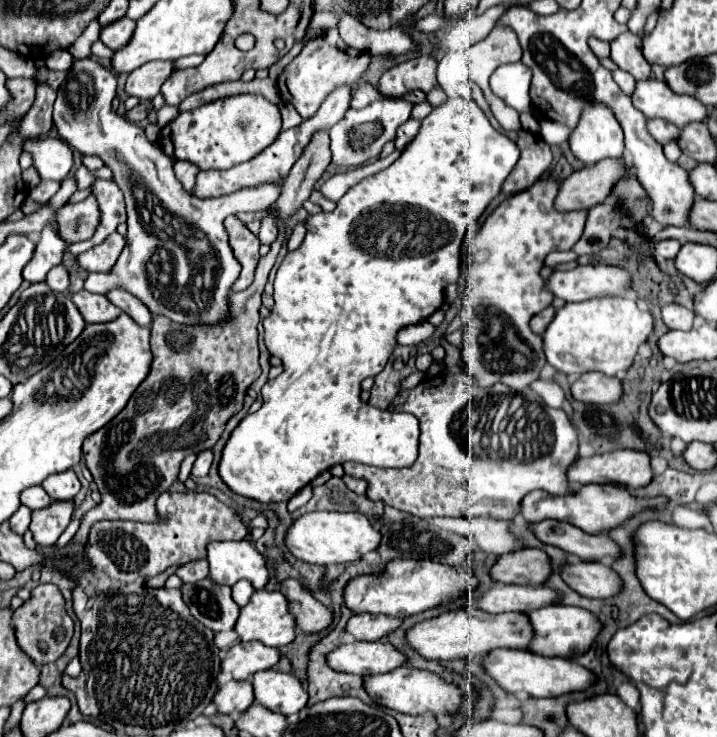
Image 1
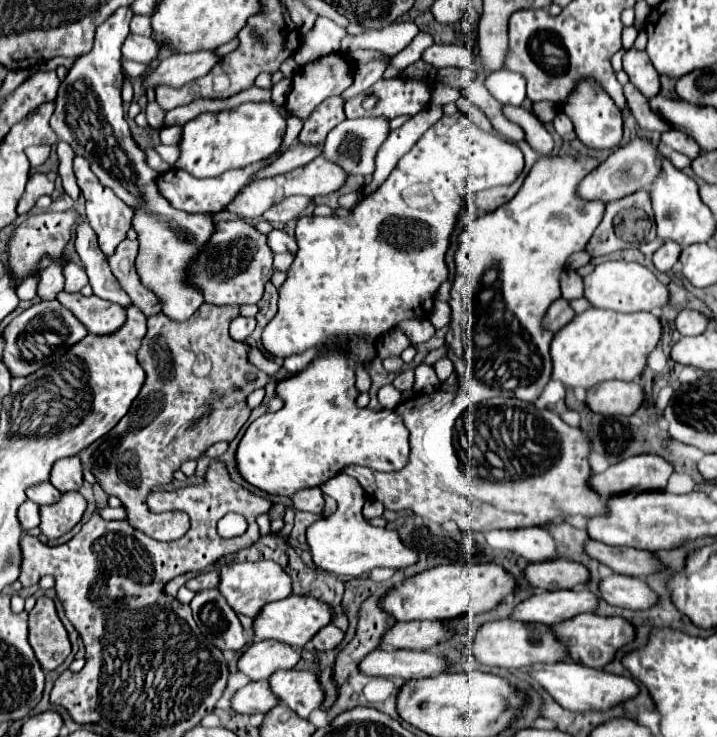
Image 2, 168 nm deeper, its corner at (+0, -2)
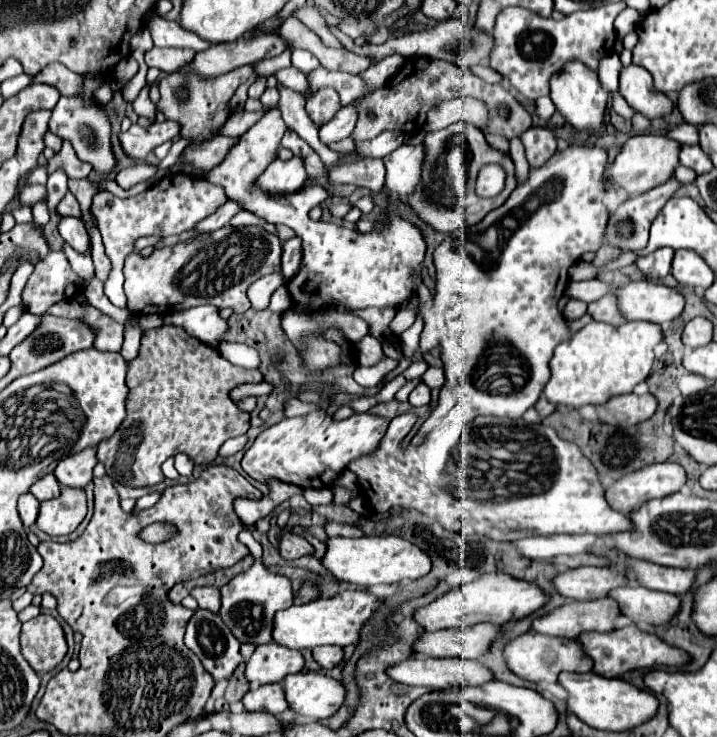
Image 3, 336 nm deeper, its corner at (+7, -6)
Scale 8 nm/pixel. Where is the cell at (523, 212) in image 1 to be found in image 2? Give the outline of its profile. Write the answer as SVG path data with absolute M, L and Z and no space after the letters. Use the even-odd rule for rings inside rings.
M542 156L538 158L538 162L532 166L532 170L528 172L526 180L524 180L524 186L518 190L518 194L506 202L504 206L500 206L498 210L494 212L488 212L480 218L476 218L472 224L468 224L464 228L464 232L458 236L458 250L454 254L454 264L456 264L456 274L454 274L454 282L452 282L452 292L450 292L450 330L446 334L446 348L448 348L448 358L452 360L454 364L454 370L458 374L458 394L454 398L454 404L456 406L462 406L462 408L468 408L472 404L478 404L482 400L490 400L490 398L496 398L496 396L502 396L502 398L518 398L518 400L524 400L524 402L534 402L544 386L548 384L550 376L552 376L552 360L550 360L550 342L554 338L554 332L546 330L542 326L542 318L546 316L548 312L548 306L560 298L560 274L564 272L566 268L566 260L570 254L574 252L580 252L586 248L590 236L594 234L596 226L600 224L600 220L604 218L604 208L606 204L600 202L600 200L584 200L578 196L576 188L580 184L580 180L592 172L596 166L600 164L598 158L592 158L592 156Z

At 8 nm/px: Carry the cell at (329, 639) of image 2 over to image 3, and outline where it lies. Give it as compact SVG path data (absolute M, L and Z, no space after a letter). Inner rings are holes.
M317 646L317 648L313 648L313 658L317 660L319 666L329 670L329 668L341 664L343 650L341 650L341 646Z

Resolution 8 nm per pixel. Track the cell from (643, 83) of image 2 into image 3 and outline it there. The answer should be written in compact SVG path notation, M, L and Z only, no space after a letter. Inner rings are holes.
M635 64L621 68L619 92L633 110L647 118L663 118L673 108L673 102L663 92L655 90L651 74Z

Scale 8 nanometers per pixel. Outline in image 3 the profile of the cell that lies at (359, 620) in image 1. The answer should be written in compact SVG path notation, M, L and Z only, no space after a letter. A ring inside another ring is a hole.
M475 624L465 628L447 628L437 632L423 632L415 644L413 652L433 658L445 658L445 656L459 656L465 660L479 660L495 634L499 632L493 624Z

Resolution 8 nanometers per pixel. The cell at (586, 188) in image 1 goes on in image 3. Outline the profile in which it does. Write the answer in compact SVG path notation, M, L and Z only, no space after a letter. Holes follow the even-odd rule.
M657 134L631 136L623 144L621 152L615 156L613 164L605 168L603 184L605 188L623 188L627 194L641 194L645 190L651 190L669 180L669 176L673 174L679 162L677 154L679 154L679 144L665 136L657 136Z

